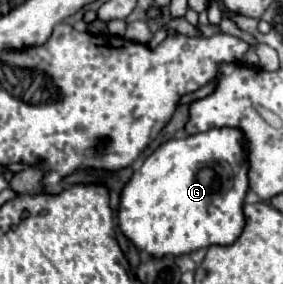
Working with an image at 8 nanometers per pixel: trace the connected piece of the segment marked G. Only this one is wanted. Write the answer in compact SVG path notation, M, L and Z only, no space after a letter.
M212 128L164 142L122 188L118 204L118 226L122 234L152 258L184 256L214 244L234 244L244 228L242 204L248 190L244 146L244 136L236 128Z

